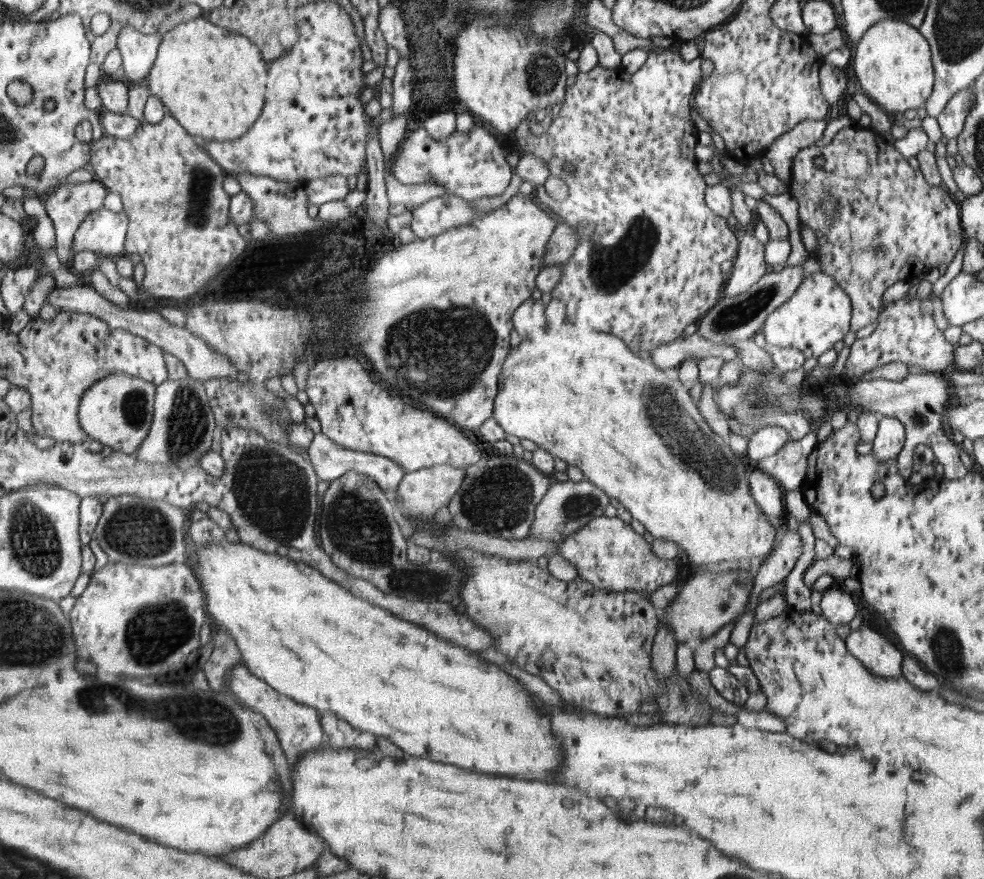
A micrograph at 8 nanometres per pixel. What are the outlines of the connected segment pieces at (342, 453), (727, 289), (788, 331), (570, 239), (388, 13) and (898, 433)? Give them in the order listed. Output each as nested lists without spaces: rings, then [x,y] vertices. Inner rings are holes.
[[[320,432],[314,435],[312,444],[308,447],[310,462],[314,462],[314,470],[318,472],[318,480],[333,481],[344,475],[348,471],[358,471],[363,475],[370,476],[375,483],[383,488],[388,494],[393,493],[398,488],[398,483],[402,482],[406,474],[399,463],[394,463],[389,458],[378,456],[364,451],[353,451],[344,448],[326,434]]]
[[[739,225],[735,226],[735,230],[738,239],[741,240],[741,248],[733,262],[731,276],[725,280],[724,288],[721,290],[722,297],[727,298],[736,298],[752,289],[766,273],[767,268],[763,258],[765,245]]]
[[[821,271],[808,276],[793,295],[765,321],[763,332],[768,348],[796,348],[806,359],[818,358],[844,340],[852,318],[850,298],[836,280]]]
[[[564,221],[558,223],[549,239],[548,246],[545,246],[544,267],[550,267],[566,263],[574,253],[578,245],[579,237],[573,227],[567,226]]]
[[[392,4],[386,5],[379,12],[379,28],[388,47],[396,48],[399,58],[412,56],[410,43],[405,30],[404,19],[400,16],[398,8]]]
[[[881,416],[877,420],[878,432],[873,440],[872,455],[878,462],[896,459],[904,446],[906,430],[898,418]]]

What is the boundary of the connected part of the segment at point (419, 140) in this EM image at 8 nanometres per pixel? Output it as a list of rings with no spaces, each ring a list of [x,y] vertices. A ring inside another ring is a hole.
[[[424,126],[406,134],[404,141],[398,147],[394,164],[390,167],[392,179],[401,184],[417,185],[422,183],[440,183],[446,187],[447,194],[456,195],[464,200],[474,200],[482,197],[498,196],[504,193],[512,180],[513,168],[508,164],[503,154],[503,146],[483,126],[474,126],[470,132],[450,134],[446,140],[434,140]]]

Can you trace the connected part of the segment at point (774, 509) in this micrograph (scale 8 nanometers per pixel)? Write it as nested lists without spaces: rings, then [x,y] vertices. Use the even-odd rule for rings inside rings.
[[[759,469],[750,474],[750,489],[757,506],[766,517],[781,517],[786,514],[785,491],[776,479]]]

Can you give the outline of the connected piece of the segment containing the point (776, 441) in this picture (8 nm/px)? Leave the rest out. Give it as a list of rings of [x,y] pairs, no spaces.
[[[764,425],[756,430],[756,434],[750,438],[746,456],[751,459],[760,459],[777,453],[788,441],[789,434],[780,425]]]

